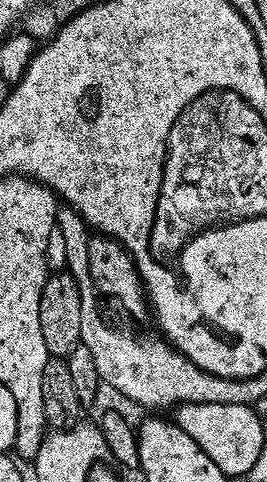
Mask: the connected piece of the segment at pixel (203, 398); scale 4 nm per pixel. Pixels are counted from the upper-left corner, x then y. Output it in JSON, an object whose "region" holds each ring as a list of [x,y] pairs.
{"region":[[[63,205],[58,212],[58,225],[56,227],[66,242],[68,251],[68,264],[66,270],[80,284],[82,289],[82,307],[84,308],[84,317],[80,323],[80,332],[82,333],[82,345],[88,348],[88,352],[92,352],[92,357],[96,359],[96,368],[100,372],[103,383],[107,387],[110,386],[118,394],[123,394],[130,402],[135,402],[138,406],[147,406],[150,412],[162,412],[158,410],[173,411],[179,406],[191,406],[198,404],[202,406],[208,400],[208,394],[202,391],[202,381],[207,381],[208,375],[200,368],[196,368],[196,364],[192,364],[181,352],[174,349],[169,342],[161,337],[155,338],[137,338],[134,334],[125,334],[122,330],[113,330],[108,323],[102,319],[102,310],[98,307],[100,301],[99,295],[94,289],[94,282],[90,279],[90,261],[88,260],[88,252],[90,251],[90,239],[92,231],[86,225],[85,220],[74,211],[72,206]]]}

